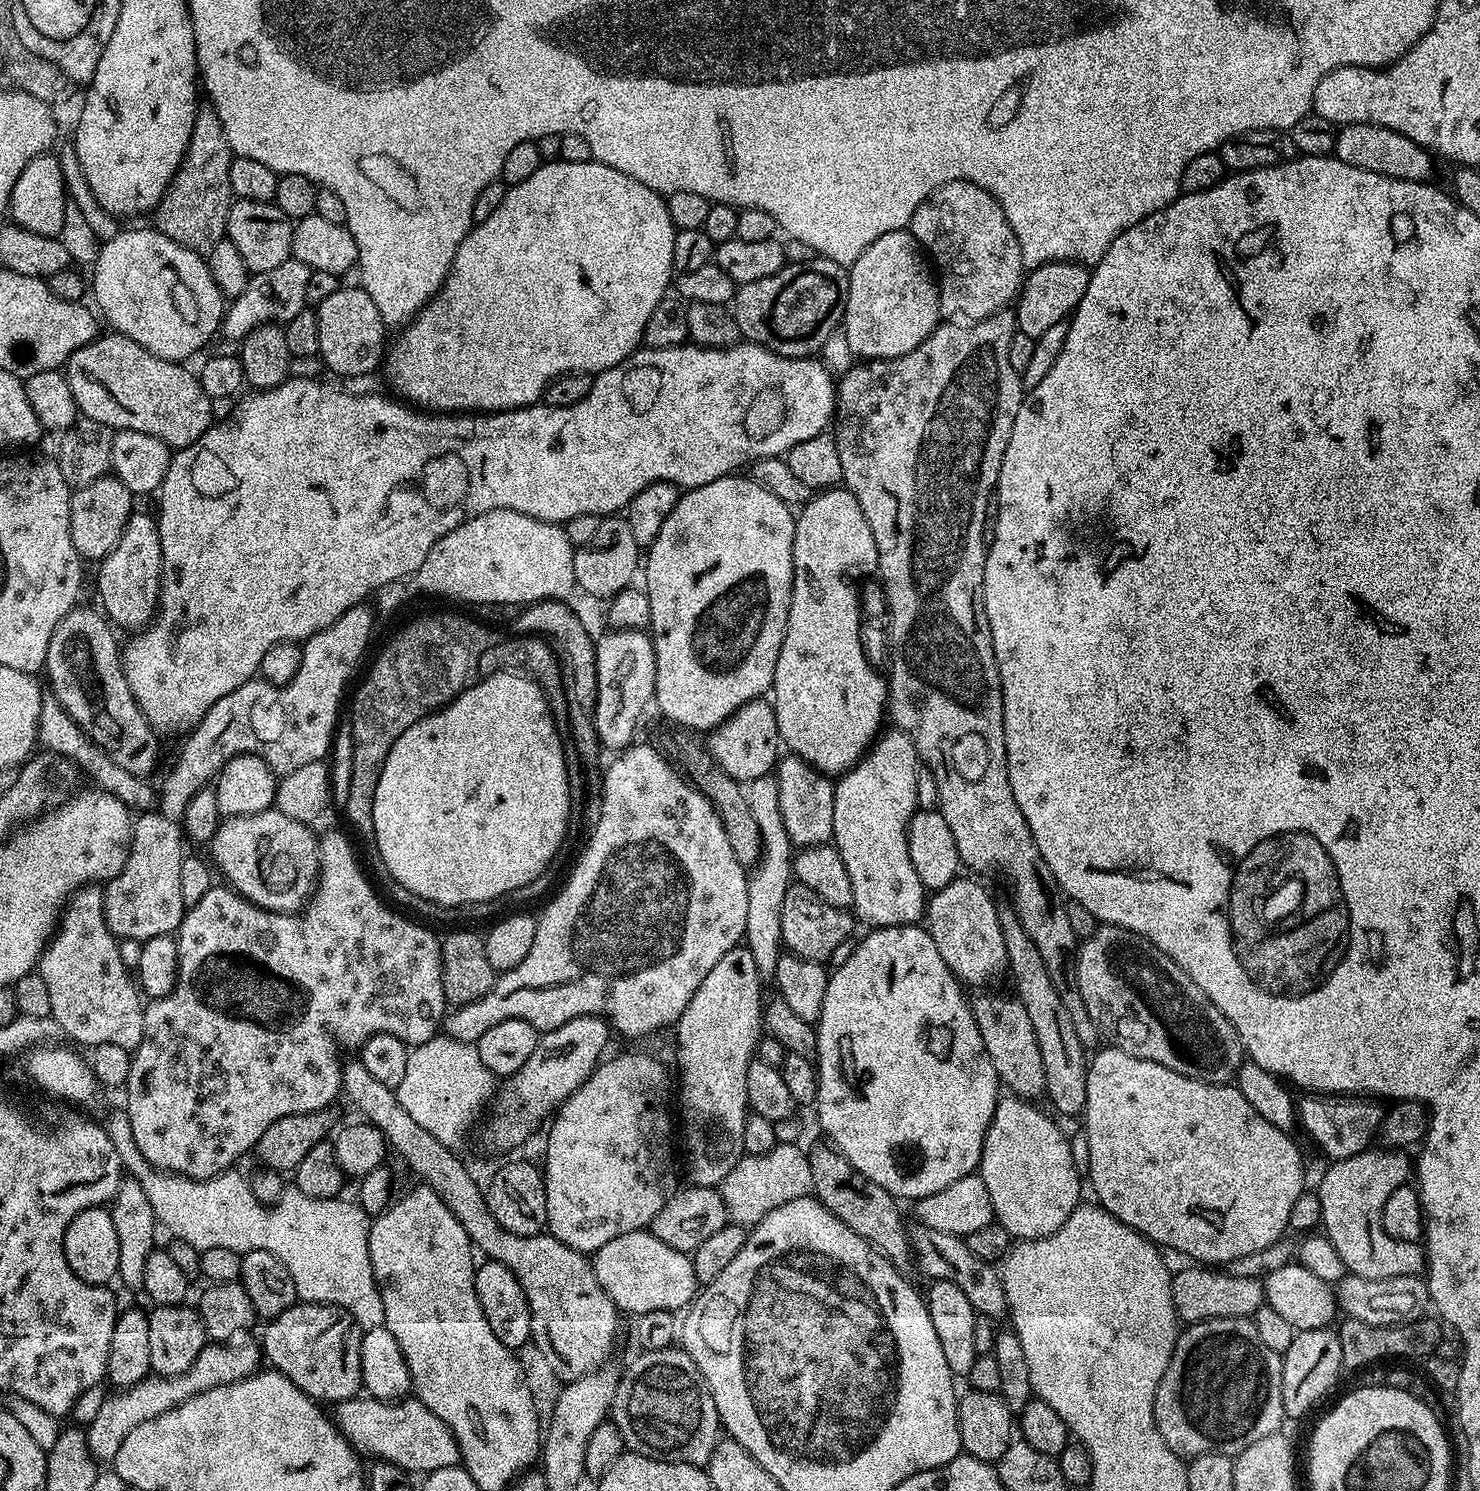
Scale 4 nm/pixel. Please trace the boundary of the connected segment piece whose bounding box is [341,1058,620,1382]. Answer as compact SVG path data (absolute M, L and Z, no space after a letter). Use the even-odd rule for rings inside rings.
M358 1058L343 1063L341 1091L364 1114L363 1119L379 1129L391 1151L404 1160L418 1176L416 1178L450 1206L450 1214L462 1222L462 1230L466 1230L473 1245L479 1251L481 1248L488 1260L506 1266L514 1278L518 1278L530 1306L531 1343L536 1344L560 1382L577 1380L605 1367L611 1361L608 1359L616 1344L620 1316L616 1303L607 1296L595 1276L593 1261L585 1253L558 1242L551 1234L519 1236L498 1226L488 1209L485 1193L467 1174L467 1163L417 1124L398 1102L395 1091L367 1073Z

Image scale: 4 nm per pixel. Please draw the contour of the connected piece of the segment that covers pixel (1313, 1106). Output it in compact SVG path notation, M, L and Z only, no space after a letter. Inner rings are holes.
M1304 1094L1296 1104L1296 1118L1299 1127L1325 1152L1329 1161L1354 1158L1359 1152L1367 1152L1373 1147L1380 1131L1380 1123L1384 1120L1385 1109L1379 1108L1377 1101L1372 1098L1353 1098L1348 1094Z

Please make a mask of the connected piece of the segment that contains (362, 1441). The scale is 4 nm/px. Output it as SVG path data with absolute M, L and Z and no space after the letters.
M373 1398L341 1400L335 1405L334 1423L341 1435L361 1457L372 1456L385 1460L402 1471L427 1474L443 1468L454 1468L461 1463L460 1447L454 1434L426 1406L415 1398L401 1398L395 1402Z

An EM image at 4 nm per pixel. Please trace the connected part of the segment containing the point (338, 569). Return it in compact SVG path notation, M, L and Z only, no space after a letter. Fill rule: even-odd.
M685 342L674 346L673 348L649 348L641 347L632 353L631 356L625 358L618 366L614 366L610 370L599 373L593 379L590 394L586 394L586 398L582 398L582 402L578 402L574 406L566 406L565 408L551 408L549 404L537 402L531 404L529 408L512 408L508 412L478 412L475 414L437 414L427 410L421 410L399 398L388 396L359 396L356 392L343 392L340 388L331 388L328 384L323 384L320 380L307 380L304 376L293 375L287 380L283 380L278 386L266 388L263 390L253 391L252 396L245 395L243 398L235 401L236 409L232 412L229 420L213 423L211 428L206 430L206 434L202 434L202 438L198 438L198 442L194 442L189 448L182 448L172 453L172 461L166 470L166 478L160 483L158 489L158 497L160 496L160 512L158 511L158 523L160 525L160 541L162 542L162 574L160 575L160 602L158 611L151 624L147 628L137 631L136 636L129 644L123 645L120 661L124 667L126 678L130 682L130 694L134 694L134 698L138 702L138 706L142 710L142 714L150 722L150 726L156 729L157 733L164 732L180 732L195 728L196 723L204 717L206 710L210 710L210 706L214 706L214 702L218 702L218 698L226 698L226 694L230 694L230 690L238 690L238 686L242 686L247 680L253 679L259 673L260 663L266 650L270 650L270 646L274 646L278 642L290 642L295 640L303 642L309 640L314 634L318 634L322 630L326 630L334 622L338 622L338 618L342 618L342 614L346 614L346 610L350 610L356 604L365 603L369 598L368 595L379 593L381 590L387 589L388 584L392 584L395 580L400 580L403 576L408 578L415 577L416 572L422 566L422 562L426 562L426 554L430 554L430 550L434 550L434 546L446 534L450 534L450 530L454 530L457 526L464 523L465 520L474 518L478 514L486 514L490 510L498 510L499 508L509 508L518 514L526 514L530 518L538 518L545 520L551 524L563 525L569 520L578 518L582 514L590 514L591 516L607 517L609 514L619 513L621 510L627 509L628 503L632 501L648 484L656 484L660 480L667 480L669 484L676 485L681 490L697 488L698 486L706 486L706 482L714 482L723 476L731 476L745 464L751 466L757 460L765 460L771 456L783 457L794 446L798 446L798 442L806 442L806 438L814 438L817 434L825 431L833 423L834 413L836 411L836 389L837 381L834 379L833 373L828 371L824 361L819 358L805 358L803 360L795 360L789 356L780 356L777 352L771 352L769 348L764 348L760 344L751 342L741 342L739 344L731 344L728 348L701 348L698 344Z

